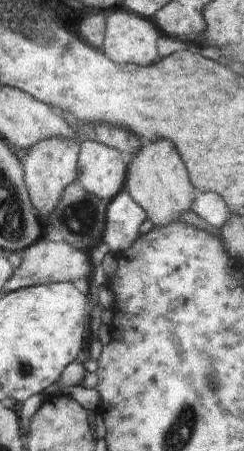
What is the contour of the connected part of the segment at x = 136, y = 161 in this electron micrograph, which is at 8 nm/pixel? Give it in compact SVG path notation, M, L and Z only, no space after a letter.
M156 139L148 143L143 142L140 151L130 158L130 179L126 183L127 192L146 211L148 220L160 227L160 225L178 220L182 211L190 210L194 201L195 187L189 178L189 170L185 166L185 161L172 141Z

